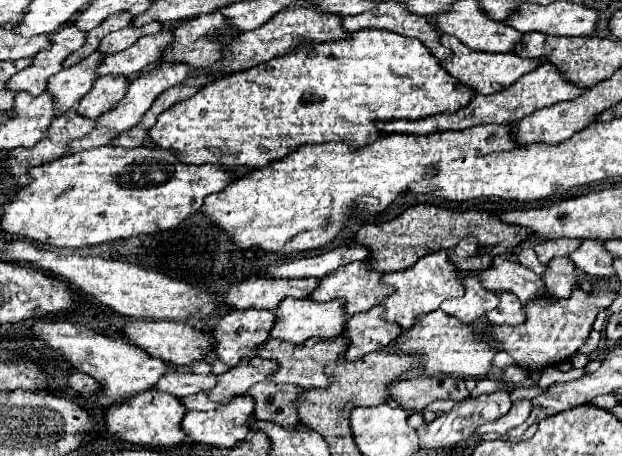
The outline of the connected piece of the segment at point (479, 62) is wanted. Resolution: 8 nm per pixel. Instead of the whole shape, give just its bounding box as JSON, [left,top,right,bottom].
[441,34,545,94]

